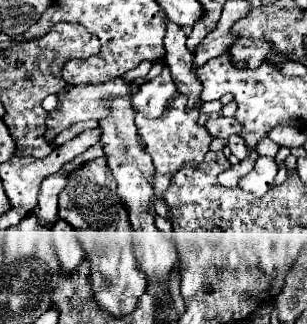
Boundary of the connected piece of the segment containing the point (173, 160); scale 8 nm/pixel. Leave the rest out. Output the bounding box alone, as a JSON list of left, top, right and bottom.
[136,94,212,198]

